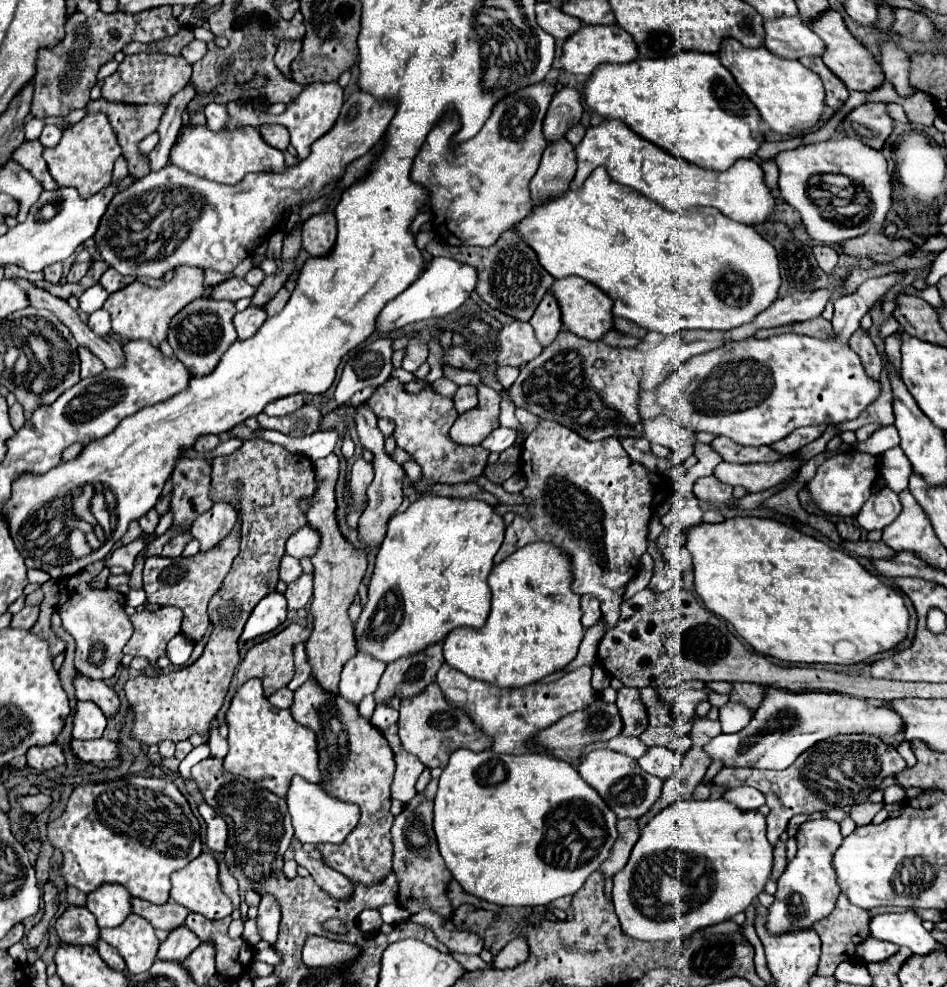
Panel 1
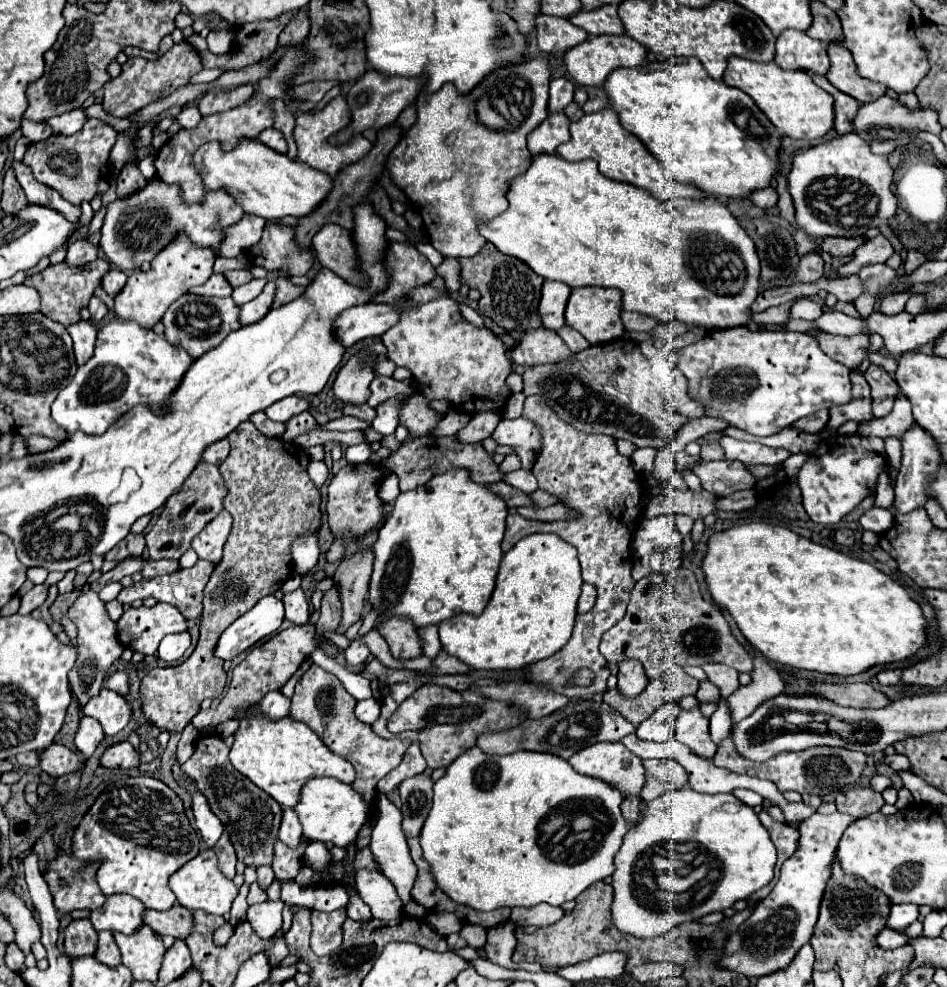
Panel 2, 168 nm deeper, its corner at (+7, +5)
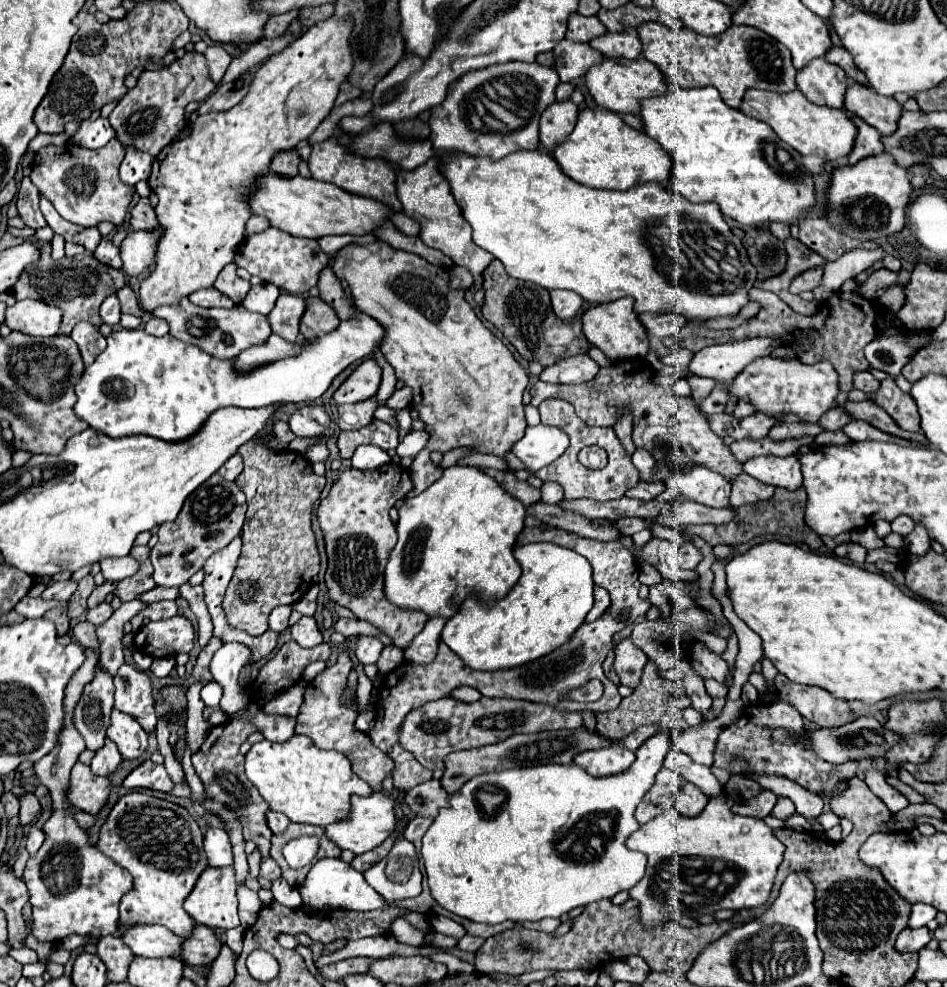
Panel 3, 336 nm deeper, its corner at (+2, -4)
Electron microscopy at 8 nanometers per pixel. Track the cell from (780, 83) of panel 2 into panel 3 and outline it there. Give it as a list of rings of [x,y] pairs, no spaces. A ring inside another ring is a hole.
[[[751,90],[745,94],[741,112],[769,124],[783,142],[787,142],[791,148],[795,148],[803,156],[815,154],[815,156],[821,156],[823,160],[837,160],[837,158],[849,156],[857,138],[857,126],[843,110],[833,112],[831,108],[815,106],[809,100],[805,100],[805,96],[799,90],[785,96],[779,96],[777,92]]]

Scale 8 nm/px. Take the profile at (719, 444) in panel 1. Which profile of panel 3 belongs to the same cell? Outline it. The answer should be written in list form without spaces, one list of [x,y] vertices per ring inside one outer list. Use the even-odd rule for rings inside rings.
[[[759,456],[759,458],[751,458],[743,464],[743,470],[761,480],[763,484],[771,484],[771,486],[779,486],[779,488],[787,488],[787,490],[797,490],[803,484],[803,476],[801,476],[801,466],[799,466],[799,458],[797,456]]]

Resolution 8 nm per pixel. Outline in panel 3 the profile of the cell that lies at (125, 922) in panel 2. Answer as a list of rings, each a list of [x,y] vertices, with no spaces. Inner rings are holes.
[[[133,926],[121,938],[137,956],[143,958],[179,958],[183,950],[183,940],[161,926]]]

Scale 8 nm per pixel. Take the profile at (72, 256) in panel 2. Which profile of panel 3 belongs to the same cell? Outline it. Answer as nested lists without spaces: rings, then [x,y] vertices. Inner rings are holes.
[[[107,236],[107,238],[101,240],[101,244],[97,246],[97,250],[95,250],[93,256],[97,256],[97,260],[101,260],[103,264],[109,264],[113,268],[121,268],[123,262],[121,262],[121,256],[119,254],[121,254],[119,252],[119,246],[115,246],[111,242],[111,236]]]

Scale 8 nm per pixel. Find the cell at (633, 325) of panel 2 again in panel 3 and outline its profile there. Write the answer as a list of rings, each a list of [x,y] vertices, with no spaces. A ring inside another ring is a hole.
[[[645,312],[645,314],[639,314],[639,318],[651,338],[675,336],[685,326],[685,316],[679,316],[677,312],[665,312],[665,314]]]

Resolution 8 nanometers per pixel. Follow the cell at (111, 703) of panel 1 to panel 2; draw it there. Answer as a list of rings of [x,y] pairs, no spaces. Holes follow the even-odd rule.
[[[106,687],[84,705],[82,713],[98,719],[106,735],[116,735],[130,721],[130,705],[126,699],[116,691],[108,691]]]

